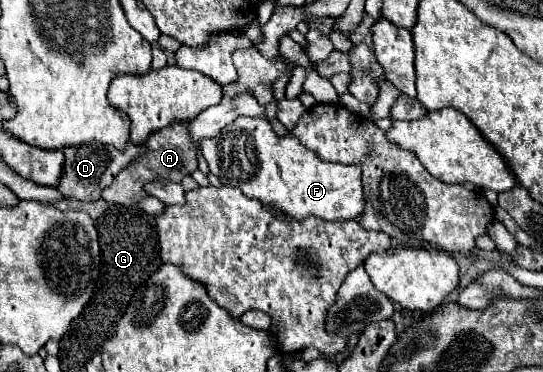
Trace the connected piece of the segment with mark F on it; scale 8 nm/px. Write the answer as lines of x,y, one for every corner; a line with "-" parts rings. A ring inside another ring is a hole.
263,117
235,119
221,135
205,139
201,149
209,163
209,171
217,175
223,185
239,187
247,197
263,205
273,205
297,221
309,215
327,221
355,219
365,211
359,167
317,159
313,151
303,147
291,133
277,137
271,123

